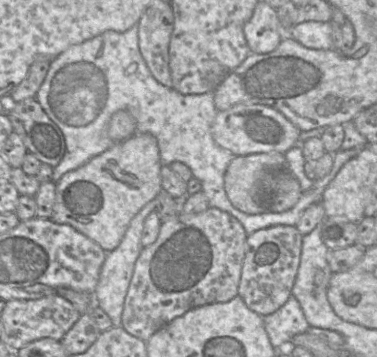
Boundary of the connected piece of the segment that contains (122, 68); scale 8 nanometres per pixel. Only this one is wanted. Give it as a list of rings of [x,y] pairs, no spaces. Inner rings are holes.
[[[138,23],[124,32],[105,31],[82,43],[70,46],[51,60],[46,78],[35,97],[50,119],[61,129],[65,138],[66,152],[60,163],[53,169],[52,181],[58,182],[65,173],[79,168],[91,158],[111,148],[115,142],[107,135],[108,123],[115,112],[126,110],[136,121],[136,133],[150,133],[156,138],[162,163],[169,165],[179,161],[188,166],[193,177],[201,183],[201,191],[206,196],[209,207],[217,208],[235,217],[242,224],[247,235],[276,225],[295,226],[308,206],[321,201],[325,188],[335,176],[327,174],[321,179],[314,180],[312,186],[302,192],[298,202],[291,209],[281,213],[247,214],[235,208],[224,188],[225,171],[235,156],[220,147],[213,139],[212,126],[217,114],[213,92],[182,94],[159,83],[141,55]]]

